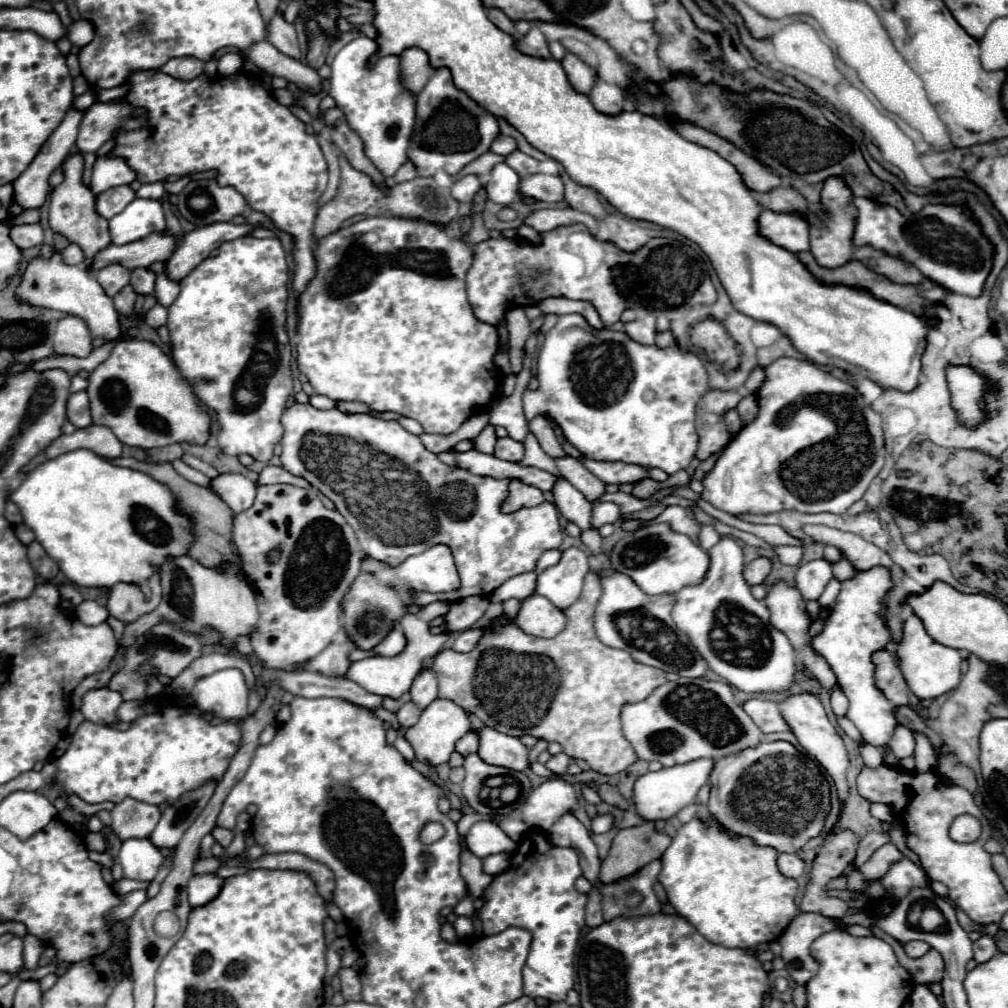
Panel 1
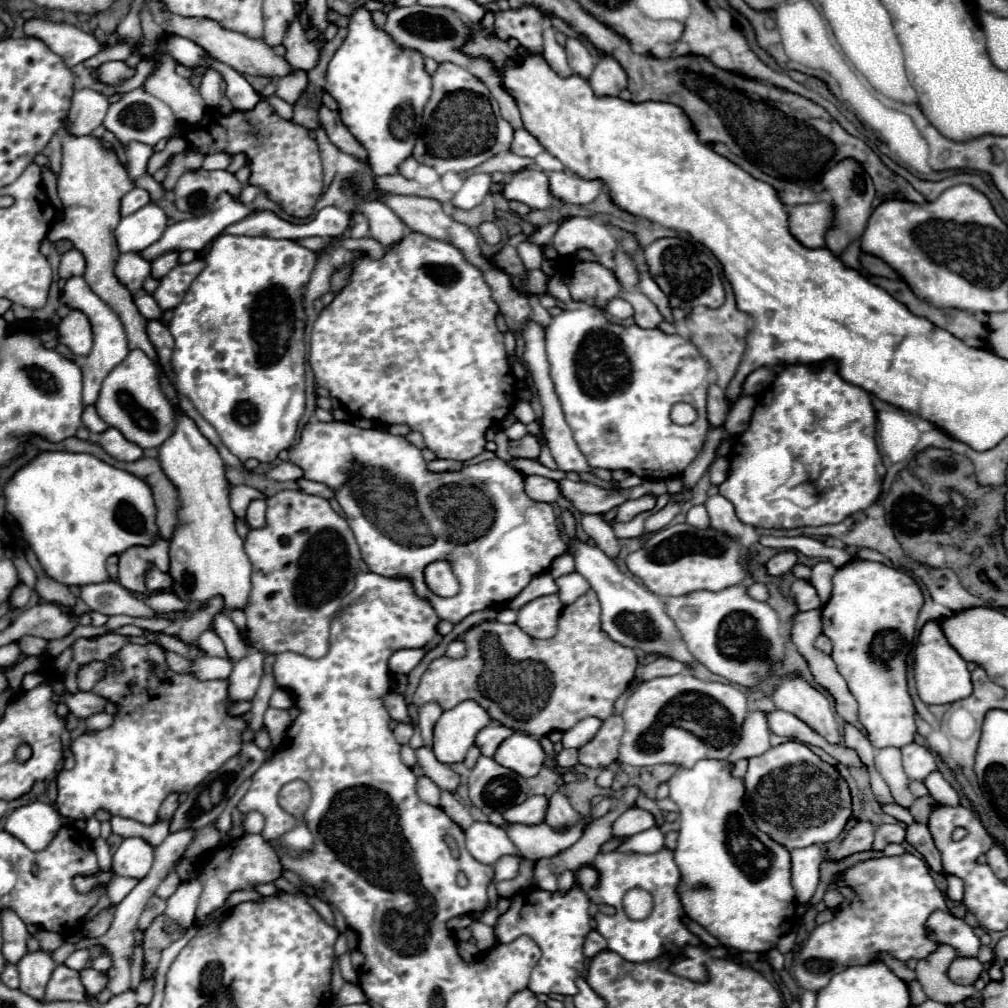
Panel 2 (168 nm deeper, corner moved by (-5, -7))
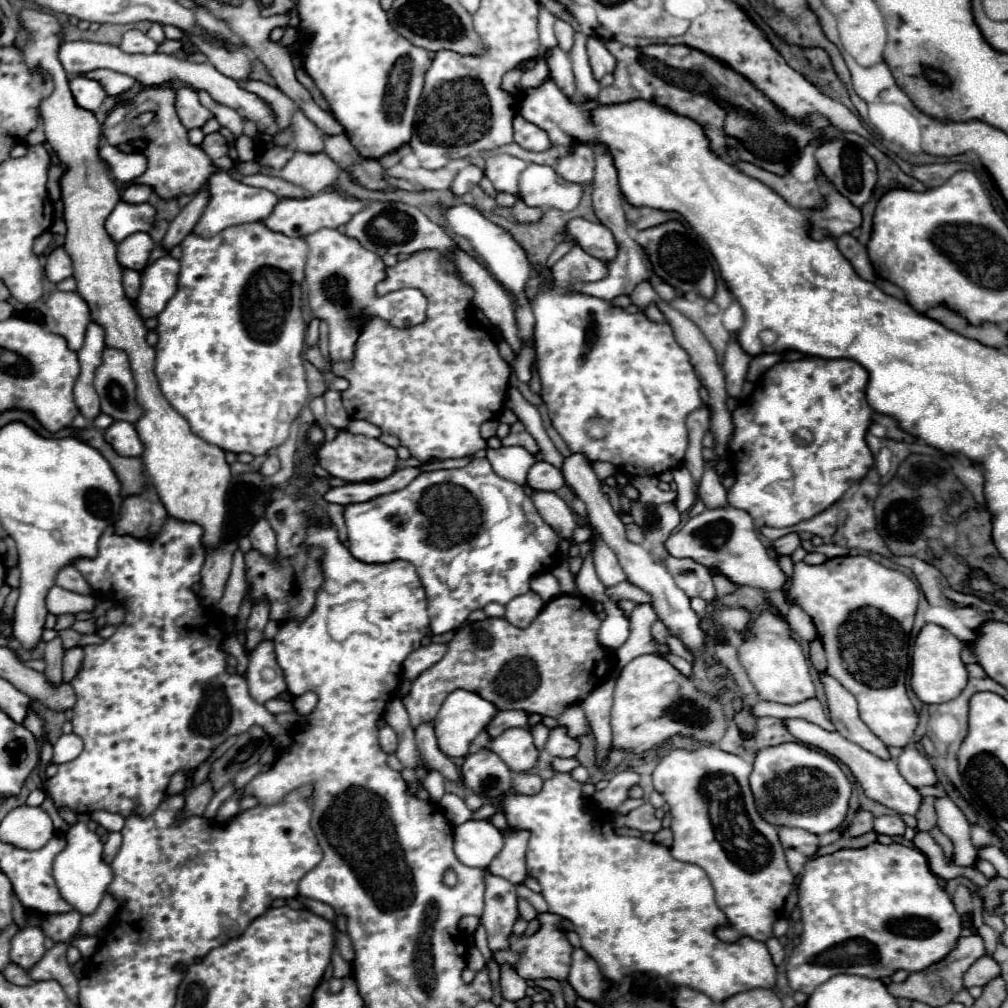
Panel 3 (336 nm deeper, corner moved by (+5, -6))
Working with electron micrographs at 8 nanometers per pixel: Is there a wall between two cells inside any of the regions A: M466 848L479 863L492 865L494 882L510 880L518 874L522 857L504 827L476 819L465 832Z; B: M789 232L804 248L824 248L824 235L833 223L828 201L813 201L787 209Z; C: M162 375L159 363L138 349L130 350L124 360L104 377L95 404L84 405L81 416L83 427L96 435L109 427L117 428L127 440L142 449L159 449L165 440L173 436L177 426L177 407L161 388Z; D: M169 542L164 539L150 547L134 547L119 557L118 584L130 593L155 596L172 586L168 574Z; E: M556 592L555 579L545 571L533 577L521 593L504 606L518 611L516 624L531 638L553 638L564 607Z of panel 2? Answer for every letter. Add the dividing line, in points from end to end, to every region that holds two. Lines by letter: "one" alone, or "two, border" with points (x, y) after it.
A: two, border (519, 856), (503, 855), (492, 865)
B: one
C: two, border (94, 405), (93, 407), (98, 416), (110, 426)
D: two, border (167, 573), (153, 567), (146, 574), (146, 585), (150, 589), (162, 590)
E: two, border (555, 593), (535, 597), (518, 611)

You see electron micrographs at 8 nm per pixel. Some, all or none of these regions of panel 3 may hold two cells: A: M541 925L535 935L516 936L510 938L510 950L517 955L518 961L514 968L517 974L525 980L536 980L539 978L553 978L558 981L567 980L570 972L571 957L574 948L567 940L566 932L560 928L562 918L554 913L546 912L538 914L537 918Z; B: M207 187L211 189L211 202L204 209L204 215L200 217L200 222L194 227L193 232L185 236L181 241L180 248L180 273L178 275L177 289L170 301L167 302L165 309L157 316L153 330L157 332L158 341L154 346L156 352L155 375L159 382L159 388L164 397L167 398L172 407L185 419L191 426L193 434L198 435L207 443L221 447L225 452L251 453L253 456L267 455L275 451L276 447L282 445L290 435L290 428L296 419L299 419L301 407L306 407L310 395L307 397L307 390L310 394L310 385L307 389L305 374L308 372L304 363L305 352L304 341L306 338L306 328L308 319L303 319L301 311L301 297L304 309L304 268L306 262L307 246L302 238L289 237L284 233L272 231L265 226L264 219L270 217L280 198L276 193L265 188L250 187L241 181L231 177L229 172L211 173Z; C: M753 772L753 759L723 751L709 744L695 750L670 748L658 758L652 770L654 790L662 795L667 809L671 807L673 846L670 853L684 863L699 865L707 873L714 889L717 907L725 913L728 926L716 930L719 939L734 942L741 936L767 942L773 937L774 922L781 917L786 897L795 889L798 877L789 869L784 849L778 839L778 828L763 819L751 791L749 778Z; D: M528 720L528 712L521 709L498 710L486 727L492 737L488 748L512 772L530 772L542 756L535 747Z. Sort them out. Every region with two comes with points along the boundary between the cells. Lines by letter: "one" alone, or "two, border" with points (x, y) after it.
A: one
B: two, border (261, 222), (243, 222), (229, 226), (211, 235), (193, 232)
C: one
D: two, border (527, 728), (522, 726), (506, 728), (492, 738)

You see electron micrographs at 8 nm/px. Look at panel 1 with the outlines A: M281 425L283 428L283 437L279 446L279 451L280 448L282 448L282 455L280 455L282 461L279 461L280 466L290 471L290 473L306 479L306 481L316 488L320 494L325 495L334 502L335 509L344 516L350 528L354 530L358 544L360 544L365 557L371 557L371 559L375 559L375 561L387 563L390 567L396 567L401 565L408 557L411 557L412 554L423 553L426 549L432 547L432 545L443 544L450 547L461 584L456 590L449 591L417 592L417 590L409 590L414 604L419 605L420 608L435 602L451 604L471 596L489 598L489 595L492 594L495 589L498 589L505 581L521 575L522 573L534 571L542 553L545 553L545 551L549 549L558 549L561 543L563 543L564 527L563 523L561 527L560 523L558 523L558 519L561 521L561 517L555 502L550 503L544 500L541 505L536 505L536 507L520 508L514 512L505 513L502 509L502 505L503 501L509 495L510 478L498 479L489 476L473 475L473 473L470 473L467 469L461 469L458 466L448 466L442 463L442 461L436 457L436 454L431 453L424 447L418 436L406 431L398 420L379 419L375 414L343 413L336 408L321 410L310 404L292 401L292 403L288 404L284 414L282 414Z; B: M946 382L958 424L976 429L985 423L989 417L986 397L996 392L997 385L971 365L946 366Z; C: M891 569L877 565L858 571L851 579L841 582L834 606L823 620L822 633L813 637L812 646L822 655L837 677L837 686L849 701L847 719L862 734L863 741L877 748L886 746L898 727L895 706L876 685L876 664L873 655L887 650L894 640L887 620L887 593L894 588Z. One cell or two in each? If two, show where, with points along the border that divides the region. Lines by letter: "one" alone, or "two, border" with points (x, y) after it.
A: one
B: one
C: one

